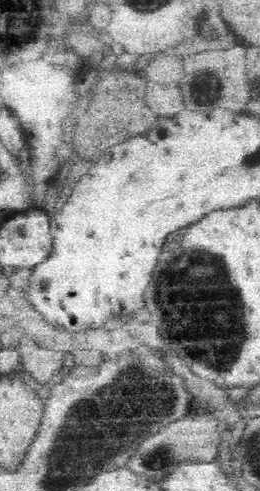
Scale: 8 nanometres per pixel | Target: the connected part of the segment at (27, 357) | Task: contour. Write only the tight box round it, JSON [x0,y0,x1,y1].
[17,334,66,385]

